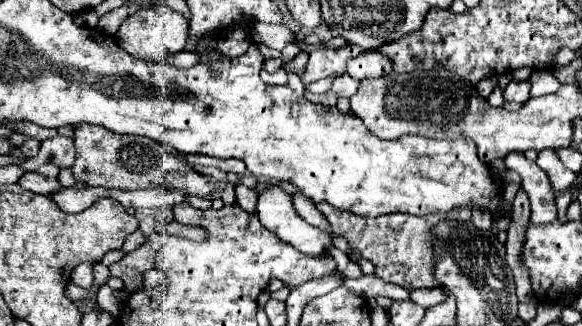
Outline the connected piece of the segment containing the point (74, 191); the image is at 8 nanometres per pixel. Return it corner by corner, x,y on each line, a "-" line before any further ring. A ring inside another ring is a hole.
62,188
60,192
52,194
52,200
58,204
60,210
64,212
82,212
84,208
88,208
90,204
94,204
98,198
102,196
110,196
110,190
104,188

